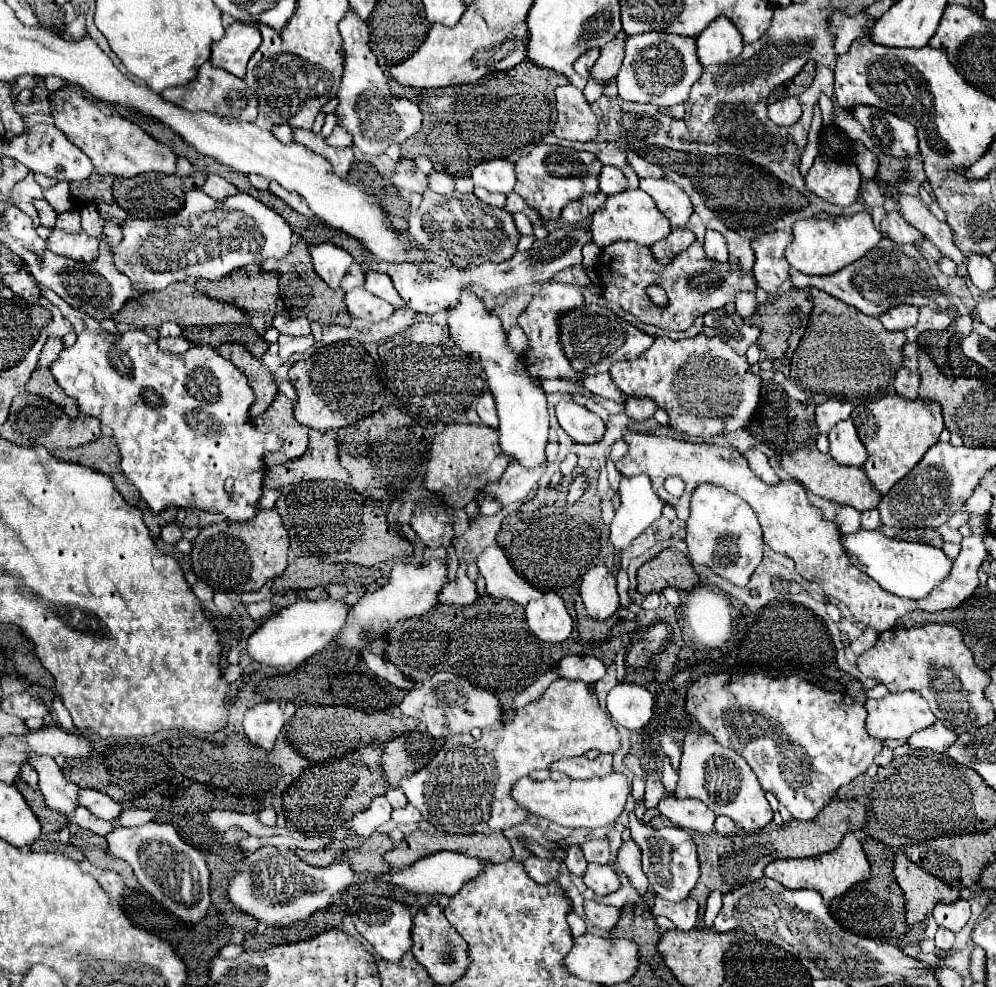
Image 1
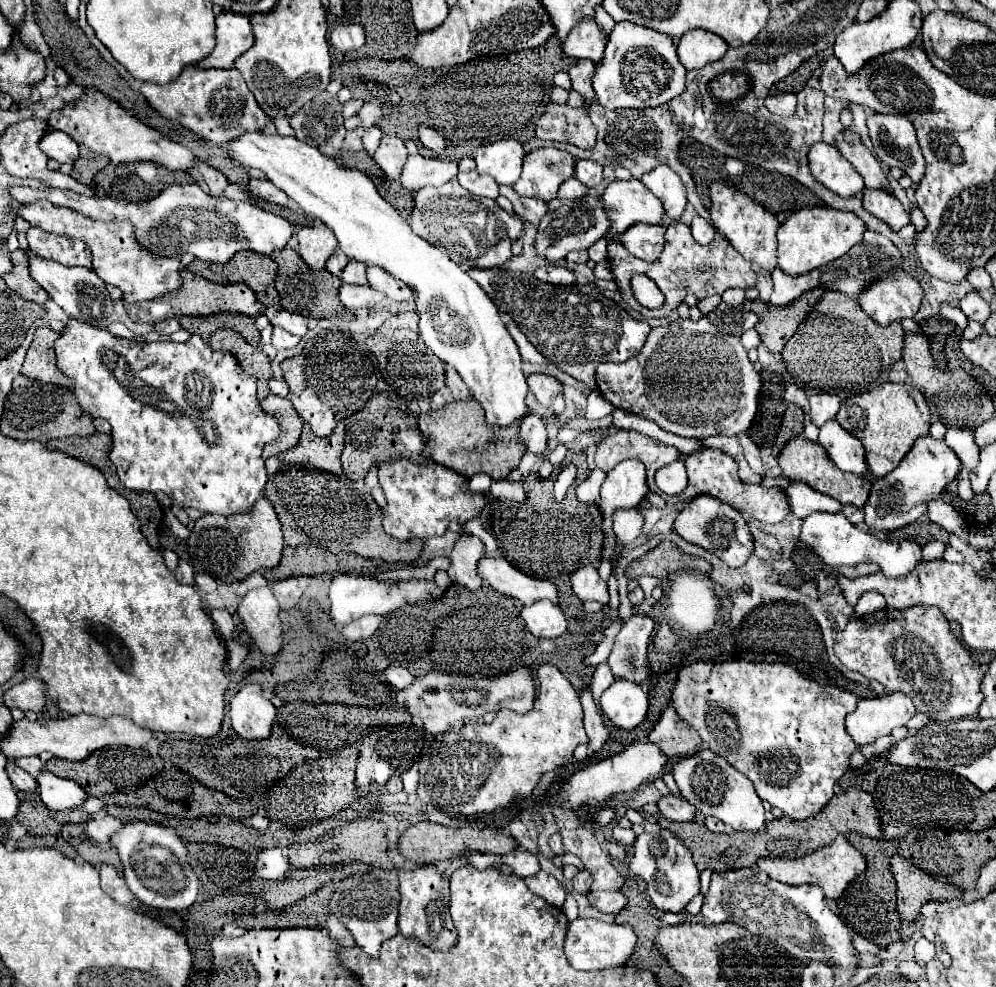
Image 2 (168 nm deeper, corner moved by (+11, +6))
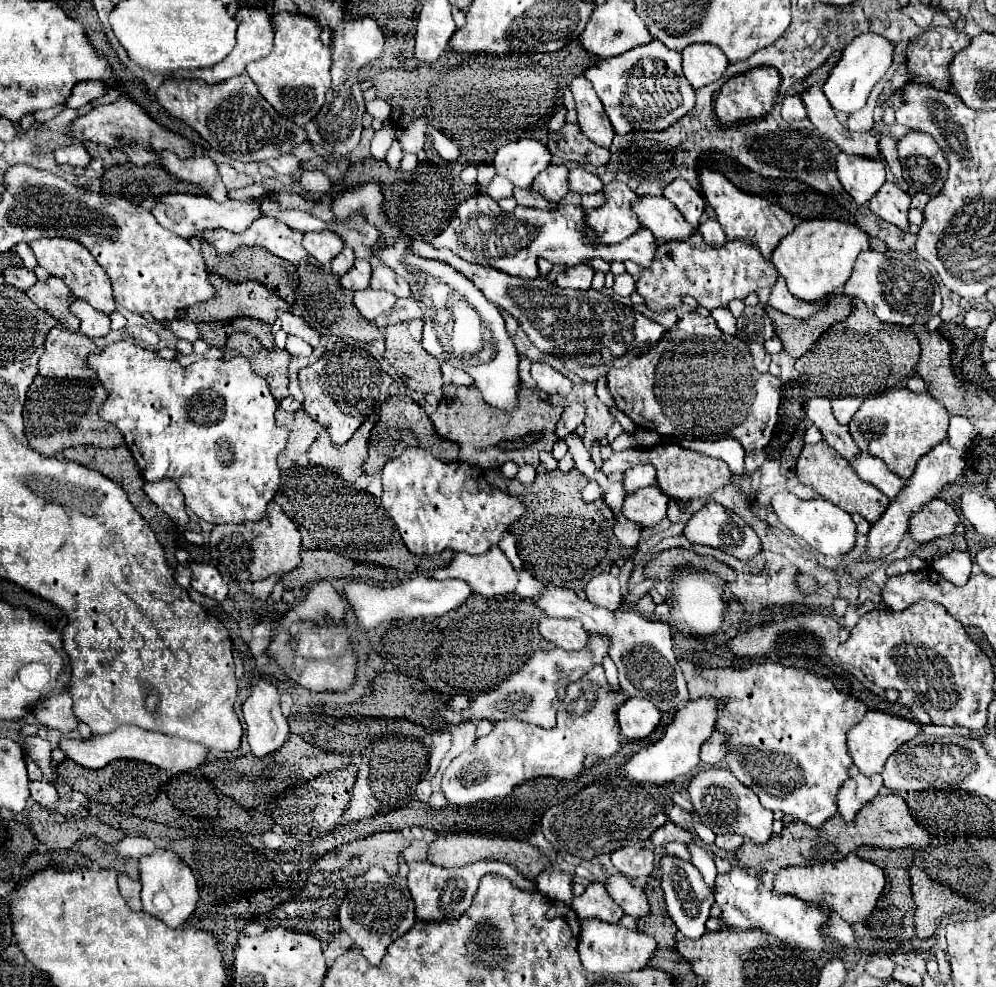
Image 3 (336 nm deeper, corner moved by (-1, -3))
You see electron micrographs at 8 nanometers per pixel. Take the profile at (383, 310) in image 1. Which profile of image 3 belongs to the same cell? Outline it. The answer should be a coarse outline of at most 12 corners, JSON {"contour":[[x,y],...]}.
{"contour":[[366,288],[354,292],[354,304],[366,320],[388,312],[396,296]]}

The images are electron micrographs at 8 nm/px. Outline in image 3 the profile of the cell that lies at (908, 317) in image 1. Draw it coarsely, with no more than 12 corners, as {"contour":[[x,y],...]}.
{"contour":[[916,250],[856,258],[844,294],[882,320],[926,324],[940,288]]}

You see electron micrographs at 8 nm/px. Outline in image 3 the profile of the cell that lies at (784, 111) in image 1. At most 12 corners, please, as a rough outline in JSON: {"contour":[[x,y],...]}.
{"contour":[[784,96],[782,118],[804,120],[806,108],[798,96]]}

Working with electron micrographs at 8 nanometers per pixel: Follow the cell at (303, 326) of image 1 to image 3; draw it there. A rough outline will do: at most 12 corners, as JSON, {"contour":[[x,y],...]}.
{"contour":[[280,312],[286,334],[300,336],[310,346],[320,342],[320,334],[300,316]]}

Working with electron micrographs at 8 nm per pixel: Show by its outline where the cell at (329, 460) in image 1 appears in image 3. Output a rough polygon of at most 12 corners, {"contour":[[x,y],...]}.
{"contour":[[370,416],[348,444],[320,432],[308,450],[314,464],[354,482],[362,474]]}

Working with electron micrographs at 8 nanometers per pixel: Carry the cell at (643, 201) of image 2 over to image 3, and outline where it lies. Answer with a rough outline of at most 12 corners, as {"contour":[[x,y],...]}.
{"contour":[[642,196],[634,212],[658,240],[688,240],[696,228],[664,196]]}

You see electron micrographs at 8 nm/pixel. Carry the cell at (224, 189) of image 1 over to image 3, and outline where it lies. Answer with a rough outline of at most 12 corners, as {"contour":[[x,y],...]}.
{"contour":[[220,164],[224,184],[230,190],[254,184],[252,176],[236,172],[228,164]]}

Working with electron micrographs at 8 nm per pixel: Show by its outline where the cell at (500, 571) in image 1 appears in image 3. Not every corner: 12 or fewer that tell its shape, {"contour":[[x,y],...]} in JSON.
{"contour":[[550,588],[546,616],[608,636],[620,688],[662,712],[690,700],[668,624]]}

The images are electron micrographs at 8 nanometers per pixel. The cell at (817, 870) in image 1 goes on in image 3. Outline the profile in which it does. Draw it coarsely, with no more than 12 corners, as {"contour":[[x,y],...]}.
{"contour":[[856,854],[778,872],[774,890],[864,922],[884,872]]}

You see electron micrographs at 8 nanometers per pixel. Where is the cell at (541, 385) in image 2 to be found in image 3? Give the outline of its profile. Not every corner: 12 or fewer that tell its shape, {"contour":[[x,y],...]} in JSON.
{"contour":[[546,362],[530,376],[546,394],[568,394],[572,382]]}

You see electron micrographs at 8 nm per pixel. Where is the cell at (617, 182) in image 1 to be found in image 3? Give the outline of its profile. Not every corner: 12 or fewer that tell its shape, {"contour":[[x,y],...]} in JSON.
{"contour":[[572,168],[570,190],[594,194],[602,190],[600,178],[584,168]]}

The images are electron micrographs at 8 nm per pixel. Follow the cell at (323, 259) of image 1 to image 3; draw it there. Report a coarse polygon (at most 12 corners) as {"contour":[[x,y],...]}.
{"contour":[[330,230],[306,232],[304,248],[322,266],[340,254],[344,242]]}

